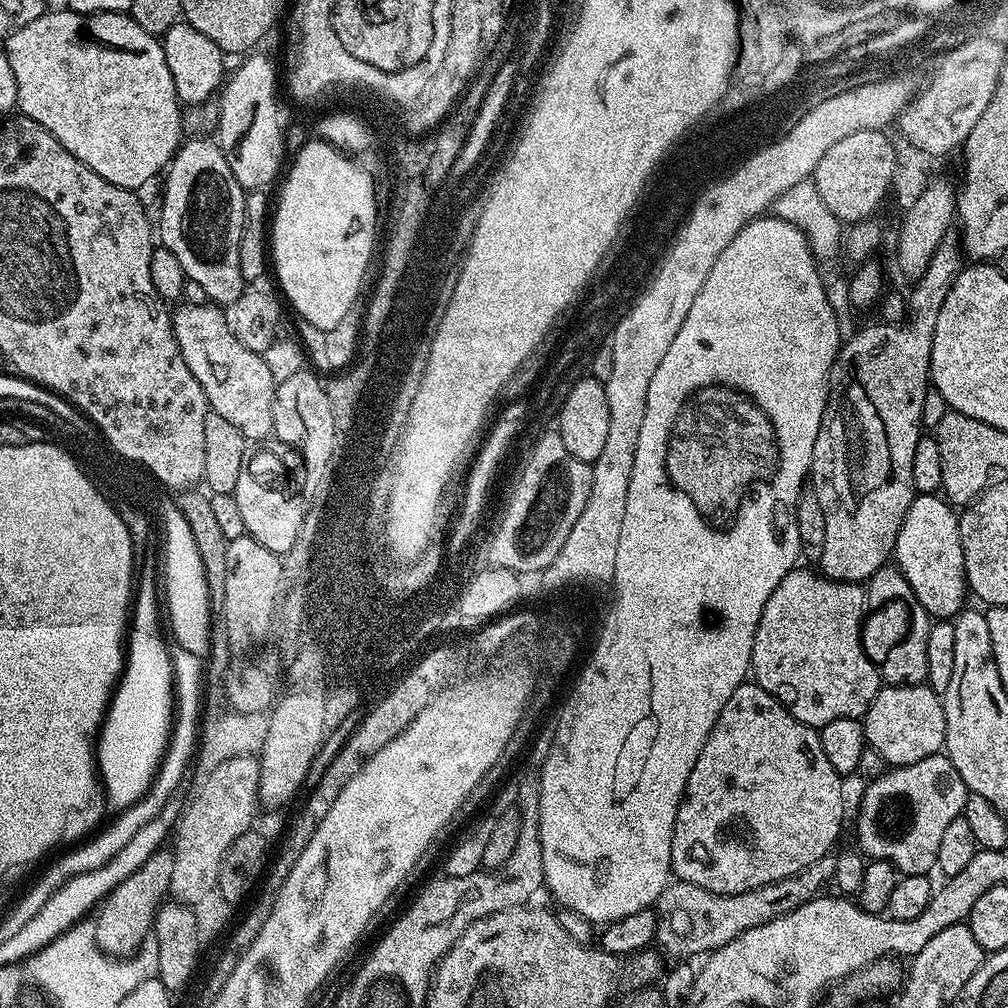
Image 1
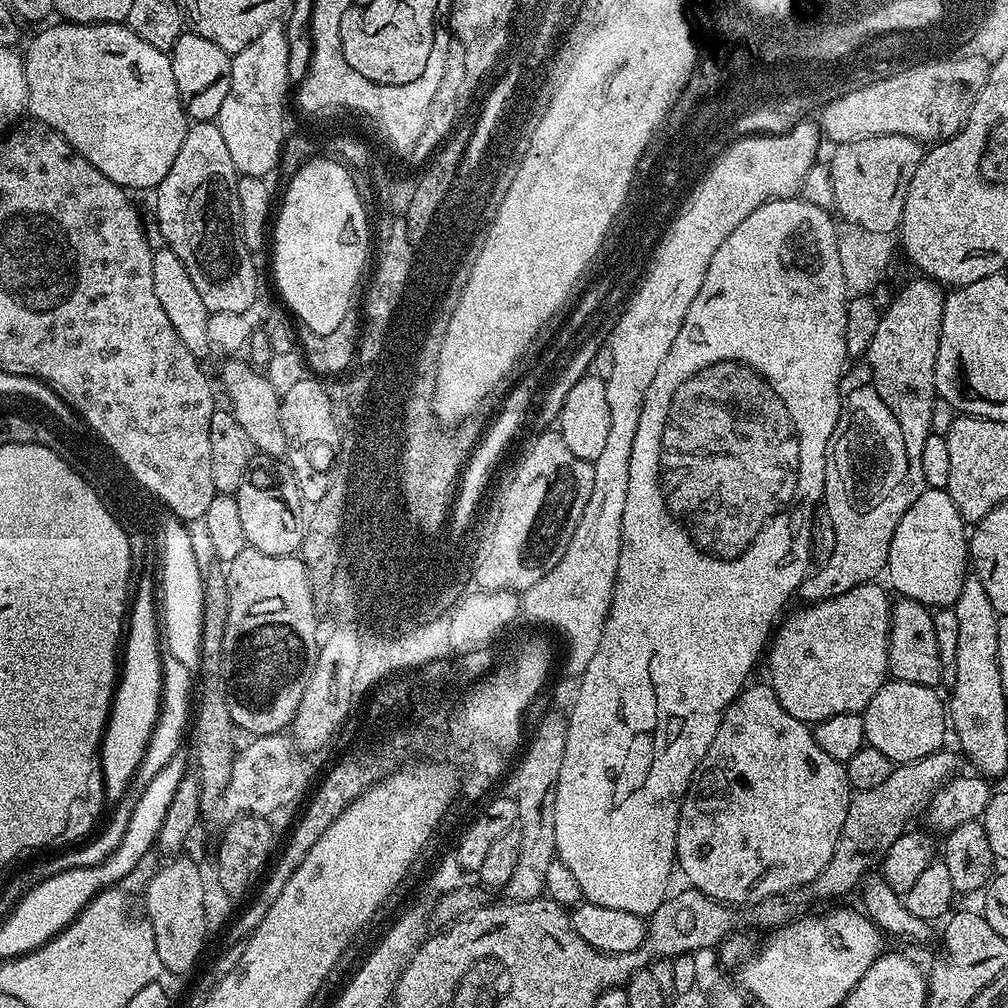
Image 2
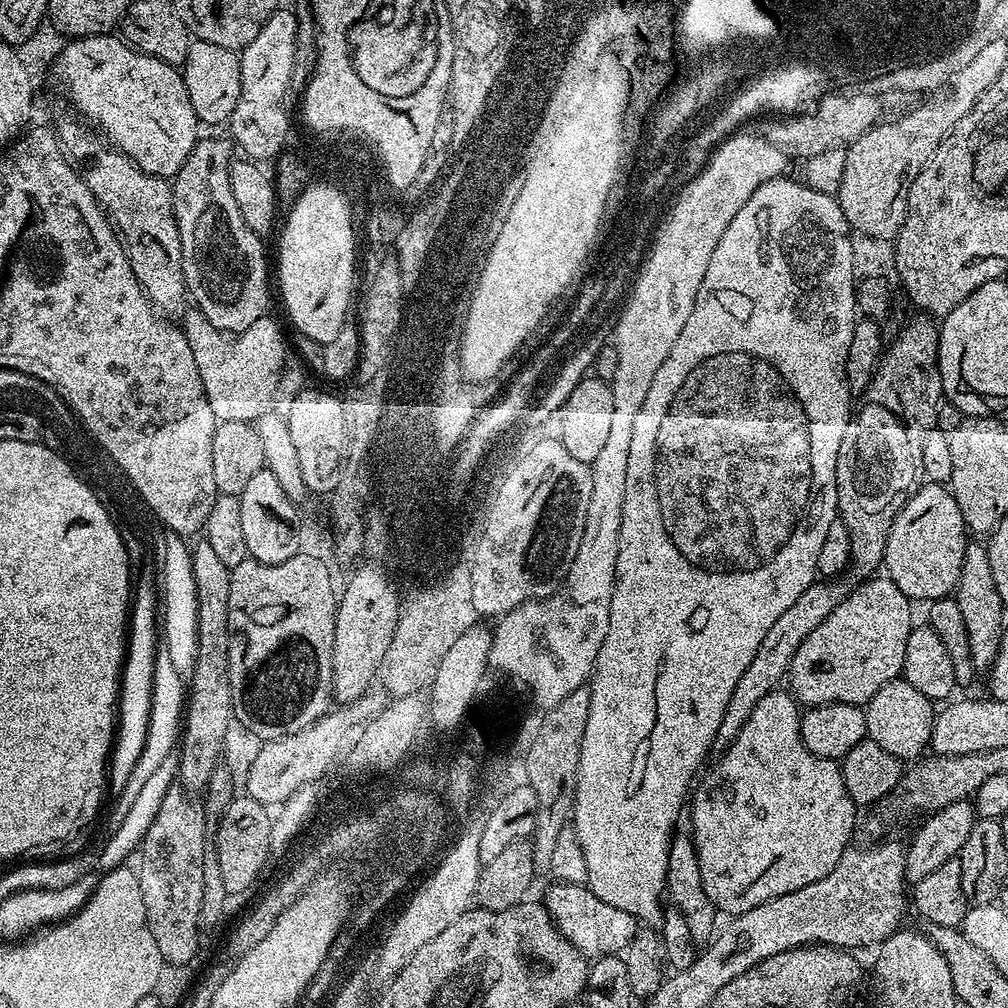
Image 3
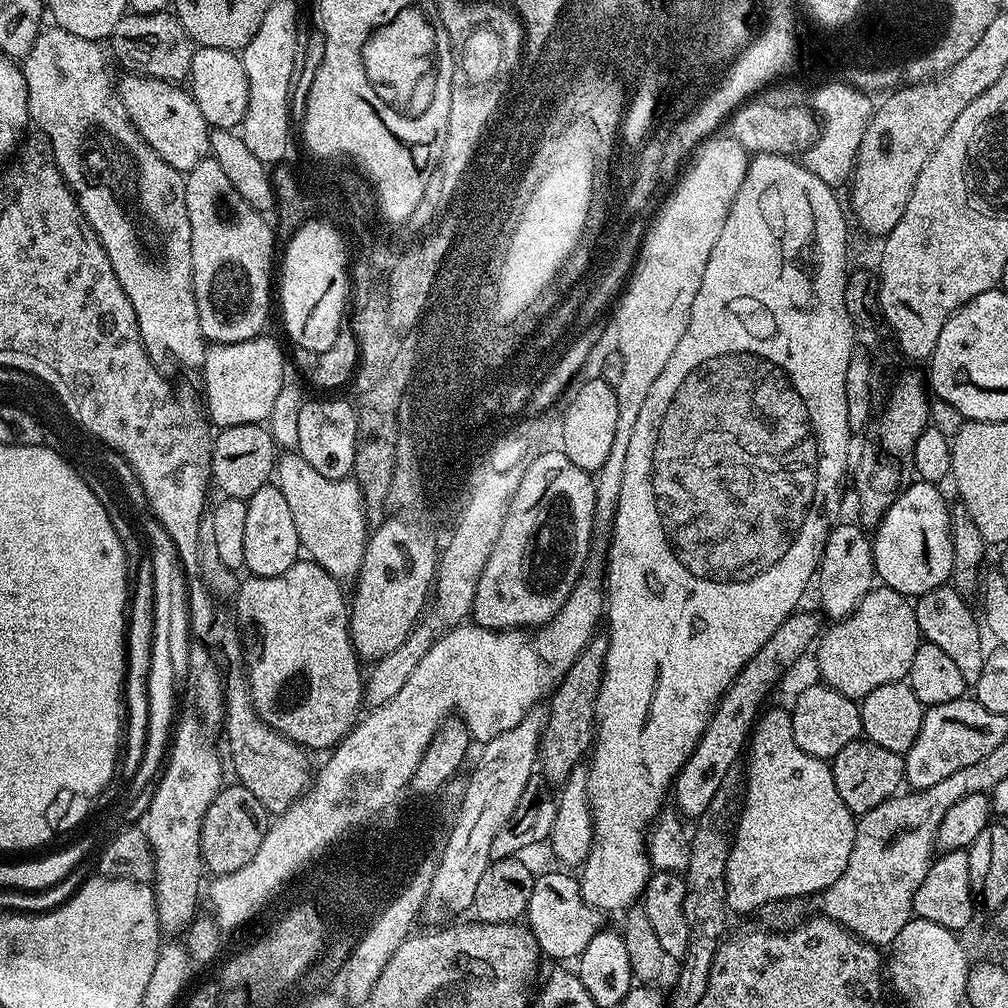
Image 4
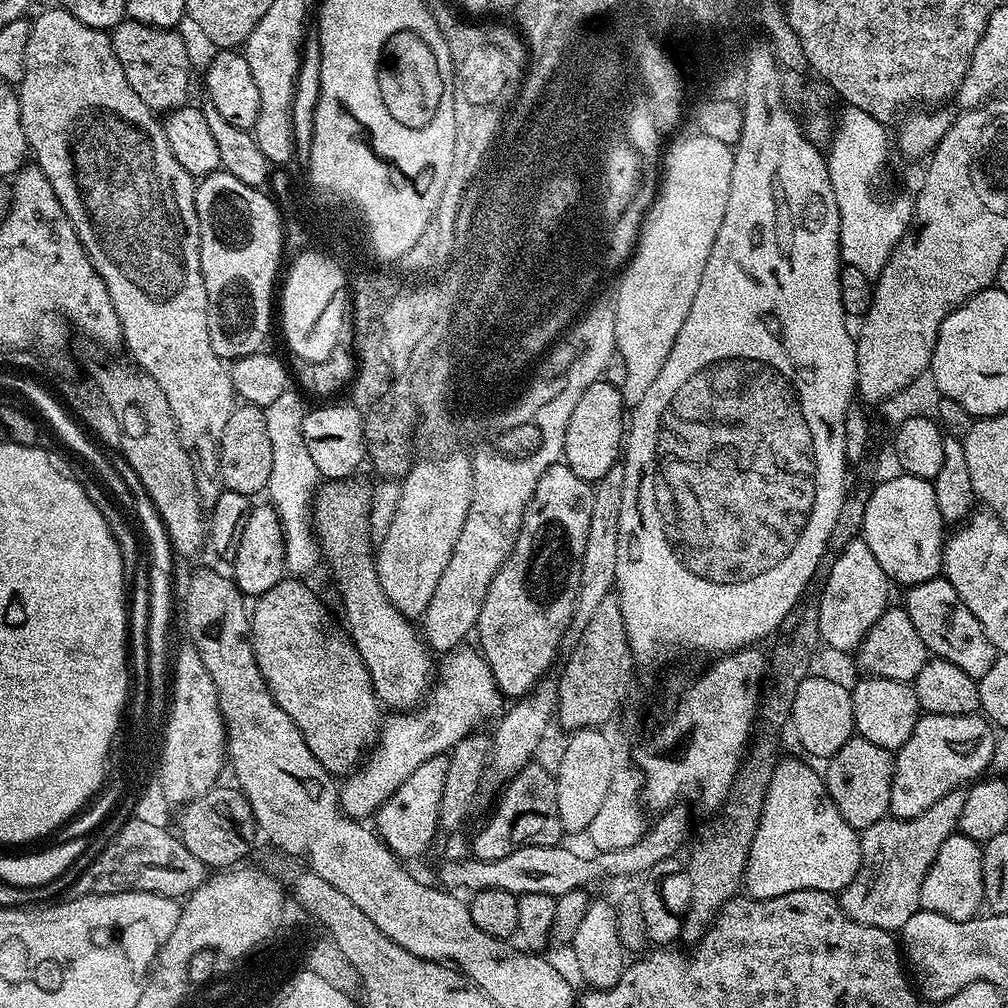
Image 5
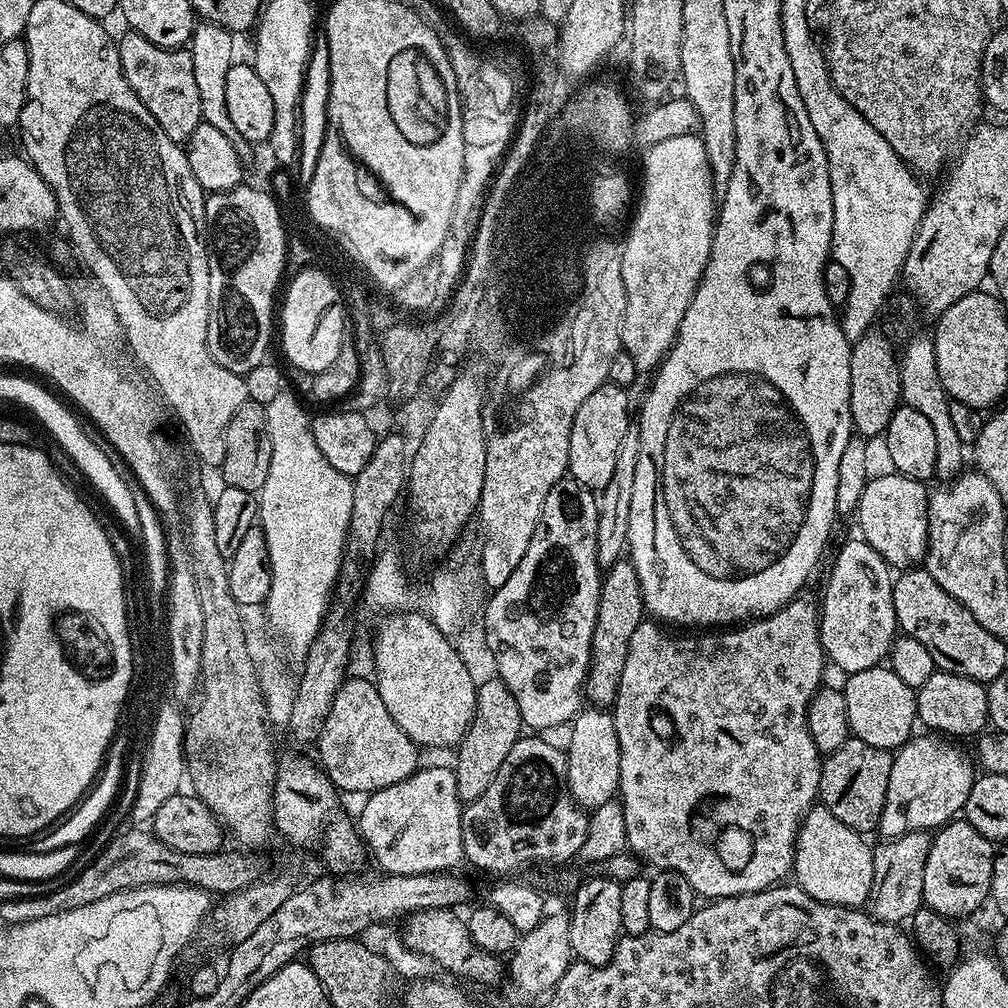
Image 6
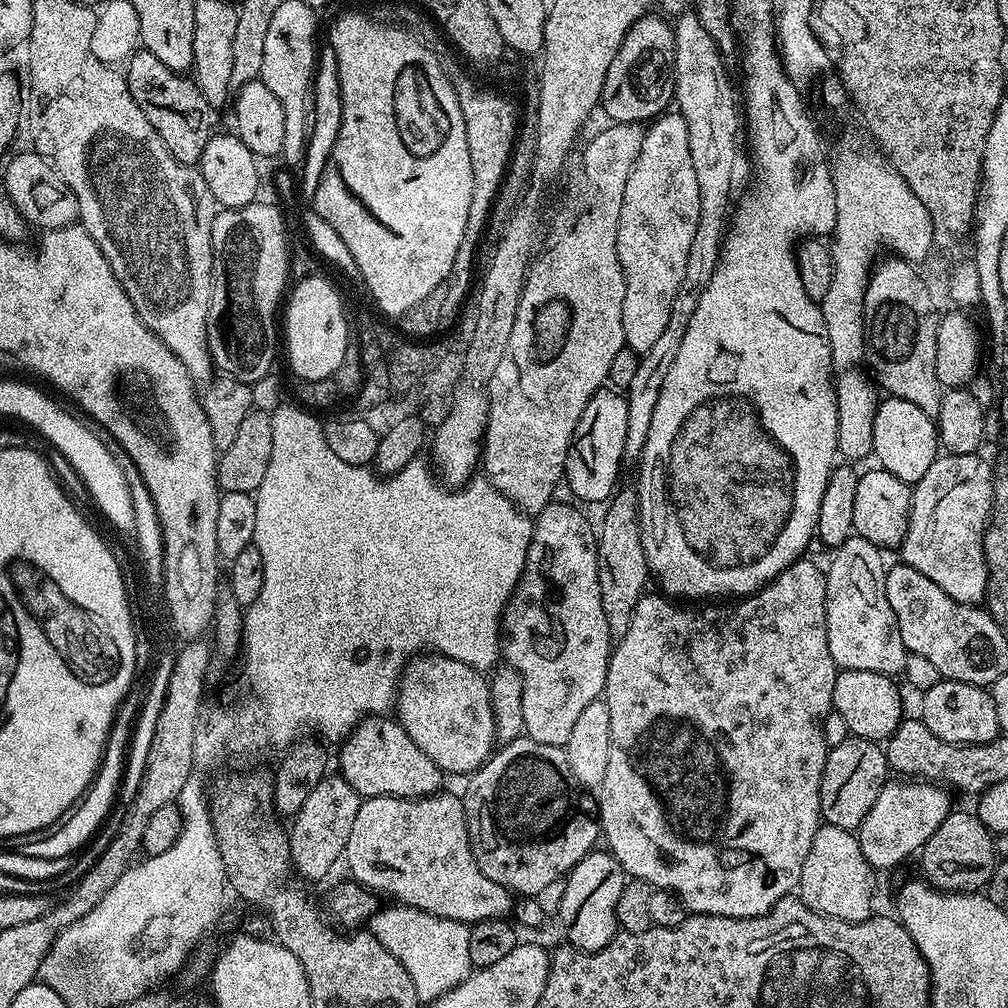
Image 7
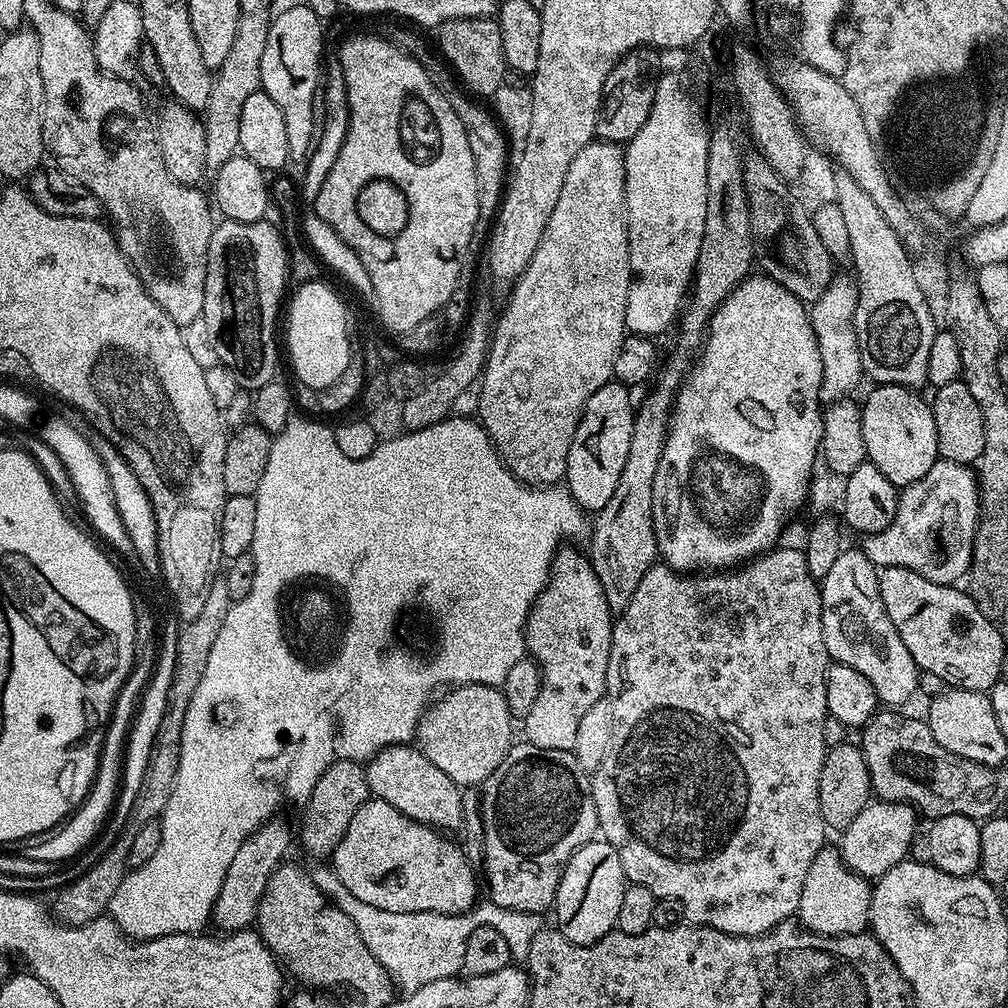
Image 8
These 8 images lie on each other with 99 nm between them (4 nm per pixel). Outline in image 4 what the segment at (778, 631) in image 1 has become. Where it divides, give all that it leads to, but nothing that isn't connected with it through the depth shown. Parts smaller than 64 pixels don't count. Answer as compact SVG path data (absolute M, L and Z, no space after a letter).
M873 587L850 615L835 621L831 627L829 632L827 629L819 637L818 647L815 649L816 668L820 671L819 679L838 690L838 694L846 694L846 698L859 702L866 694L870 694L870 690L878 690L878 686L907 681L910 665L914 663L914 654L918 654L918 646L922 643L916 605L909 597L892 588Z

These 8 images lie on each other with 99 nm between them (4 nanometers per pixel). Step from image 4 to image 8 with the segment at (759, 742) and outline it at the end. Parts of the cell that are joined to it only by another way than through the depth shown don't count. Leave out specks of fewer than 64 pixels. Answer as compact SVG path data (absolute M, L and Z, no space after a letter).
M825 846L814 862L810 862L810 874L806 874L806 882L802 882L799 923L819 936L853 936L863 932L872 918L872 889L873 885L865 877L844 865L835 847Z

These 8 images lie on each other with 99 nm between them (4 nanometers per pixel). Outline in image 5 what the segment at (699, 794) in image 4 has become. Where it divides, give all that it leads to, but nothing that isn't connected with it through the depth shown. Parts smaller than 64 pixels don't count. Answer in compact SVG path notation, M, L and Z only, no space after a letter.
M673 807L664 817L647 829L647 835L637 839L630 848L612 849L609 852L597 851L592 856L579 856L576 852L560 844L531 844L522 846L506 858L497 860L448 860L440 868L439 887L453 894L475 894L482 890L497 888L512 892L517 898L526 894L546 894L553 898L565 896L570 890L587 889L595 880L604 880L607 876L636 876L647 874L667 856L672 856L684 843L689 843L688 831L692 820L684 808Z

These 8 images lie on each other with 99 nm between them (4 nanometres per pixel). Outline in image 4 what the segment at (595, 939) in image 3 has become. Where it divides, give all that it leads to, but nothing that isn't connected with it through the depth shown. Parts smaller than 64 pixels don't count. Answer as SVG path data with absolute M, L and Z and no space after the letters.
M567 871L544 872L532 882L532 893L526 913L526 924L541 953L552 960L575 961L590 946L590 938L602 931L601 909L592 908L580 893L580 882L575 875L567 876Z

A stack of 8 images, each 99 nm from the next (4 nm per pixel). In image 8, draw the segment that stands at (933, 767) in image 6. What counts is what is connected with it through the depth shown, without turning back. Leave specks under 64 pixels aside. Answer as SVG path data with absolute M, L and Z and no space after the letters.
M882 799L870 802L862 810L862 814L858 814L858 818L854 818L854 822L850 822L850 826L842 830L841 836L844 837L838 843L838 851L844 859L844 865L851 872L865 878L878 878L886 874L886 870L890 870L895 864L901 864L911 853L908 851L916 836L916 820L918 821L918 813L910 804L894 804Z

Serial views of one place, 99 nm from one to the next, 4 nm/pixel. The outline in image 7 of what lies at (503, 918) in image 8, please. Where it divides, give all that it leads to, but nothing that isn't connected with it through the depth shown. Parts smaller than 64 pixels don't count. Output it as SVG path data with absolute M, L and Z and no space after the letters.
M394 904L392 908L379 909L369 920L368 930L405 967L422 1002L435 1000L456 988L473 971L469 925L459 920L442 918L408 905Z

